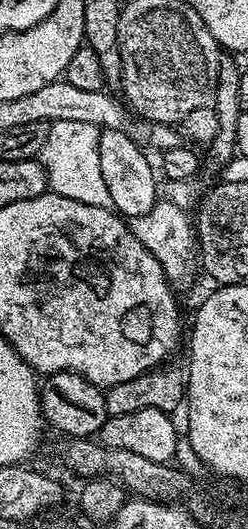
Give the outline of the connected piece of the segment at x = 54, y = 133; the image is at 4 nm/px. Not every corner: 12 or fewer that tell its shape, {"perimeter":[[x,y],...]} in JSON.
{"perimeter":[[55,122],[39,157],[48,191],[113,208],[101,128]]}

